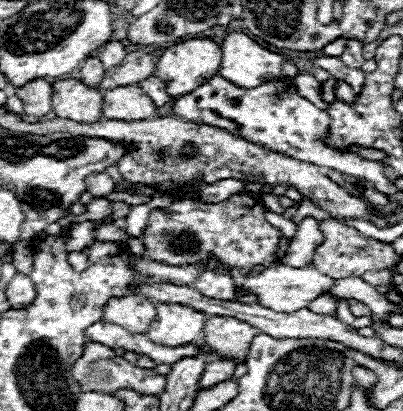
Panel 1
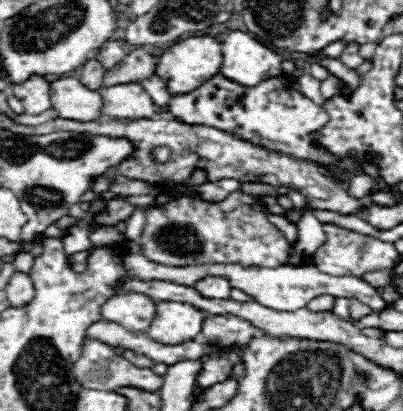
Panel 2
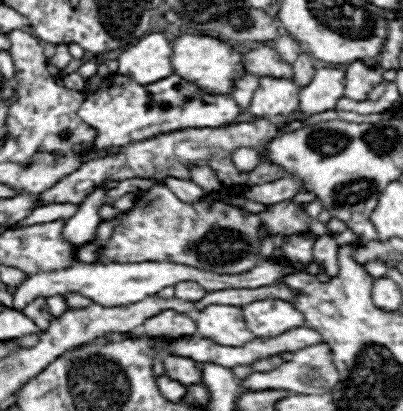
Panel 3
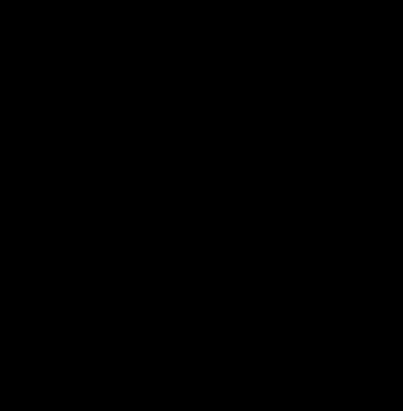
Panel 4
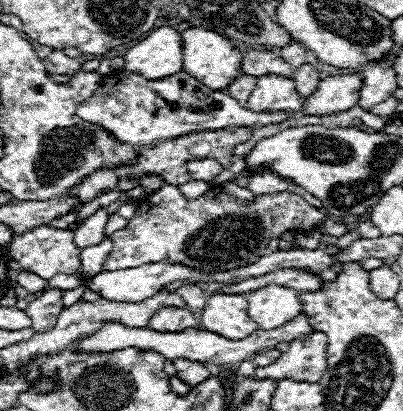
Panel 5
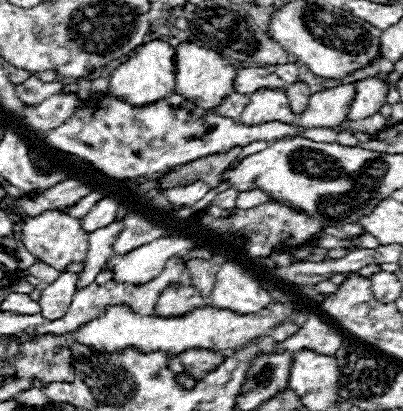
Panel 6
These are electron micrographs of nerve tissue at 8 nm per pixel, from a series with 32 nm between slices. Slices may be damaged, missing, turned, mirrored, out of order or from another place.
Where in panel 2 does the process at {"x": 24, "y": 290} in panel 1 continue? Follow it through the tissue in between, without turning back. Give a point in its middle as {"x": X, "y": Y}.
{"x": 20, "y": 290}

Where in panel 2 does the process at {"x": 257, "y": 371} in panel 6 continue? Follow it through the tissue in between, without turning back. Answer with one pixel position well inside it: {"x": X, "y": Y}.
{"x": 141, "y": 404}

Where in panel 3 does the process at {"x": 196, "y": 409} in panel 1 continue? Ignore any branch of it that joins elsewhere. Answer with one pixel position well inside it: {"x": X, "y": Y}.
{"x": 172, "y": 391}

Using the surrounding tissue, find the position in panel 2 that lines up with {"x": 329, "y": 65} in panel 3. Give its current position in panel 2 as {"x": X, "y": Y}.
{"x": 64, "y": 74}

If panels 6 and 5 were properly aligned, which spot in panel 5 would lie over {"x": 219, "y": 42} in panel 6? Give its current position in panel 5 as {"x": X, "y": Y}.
{"x": 224, "y": 24}

